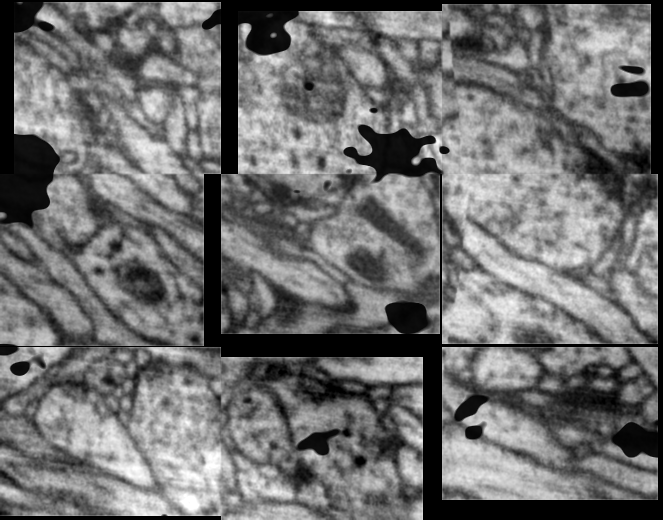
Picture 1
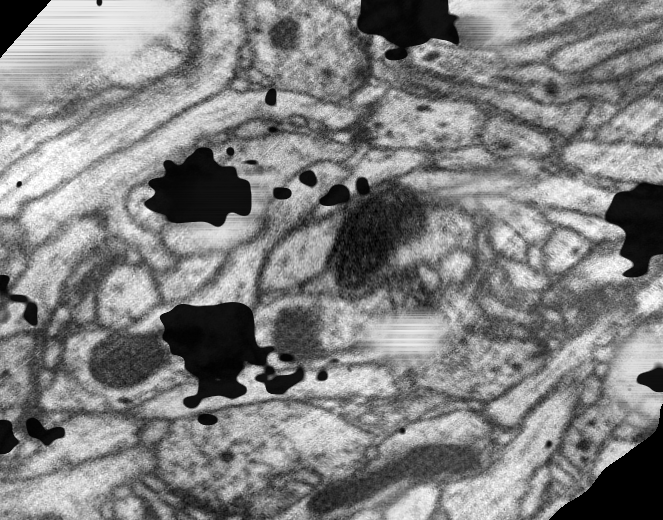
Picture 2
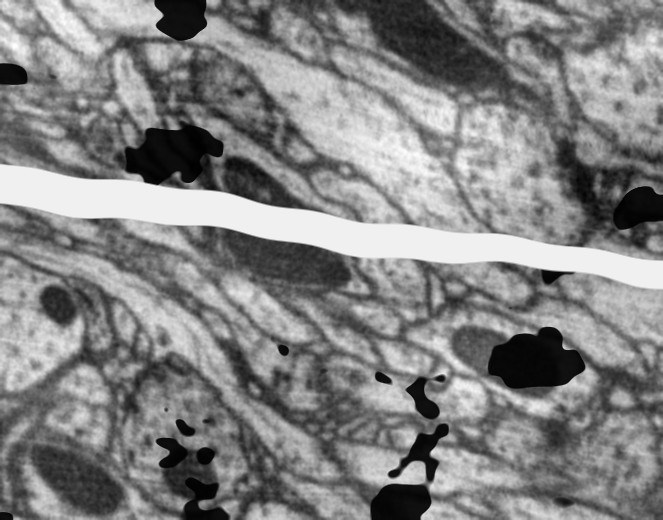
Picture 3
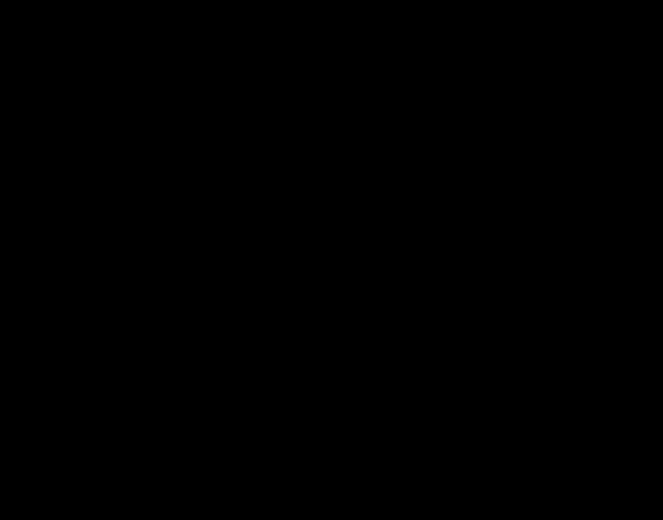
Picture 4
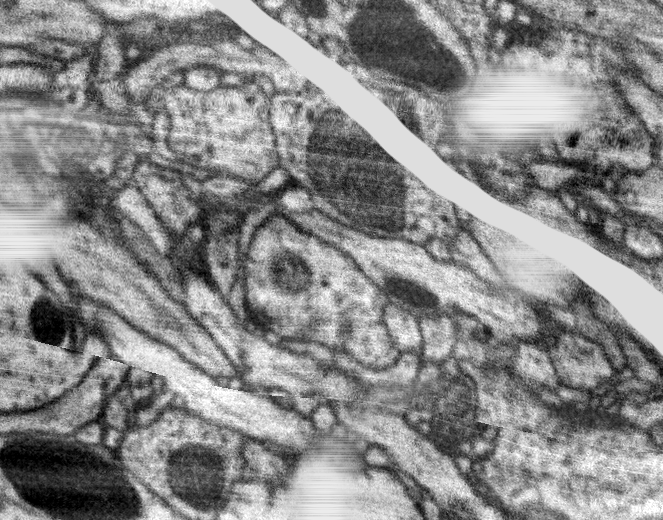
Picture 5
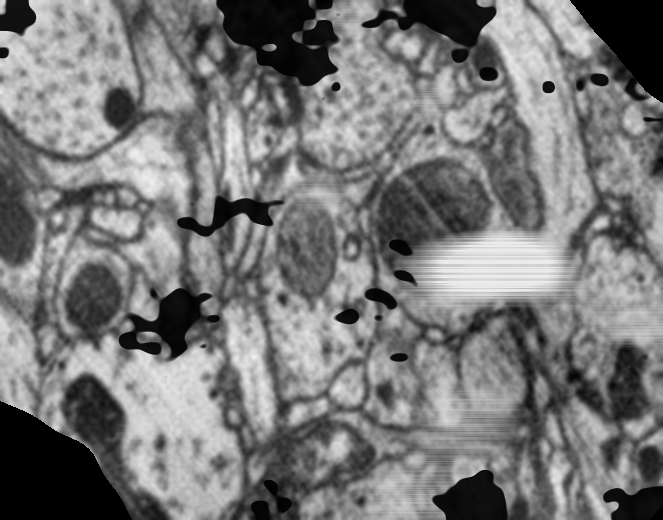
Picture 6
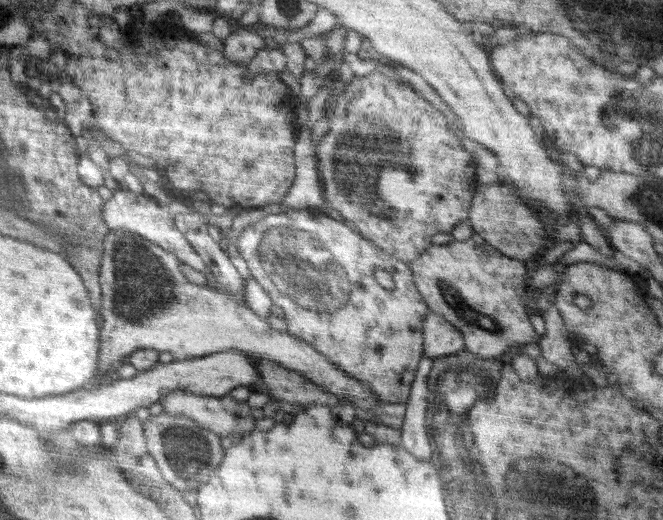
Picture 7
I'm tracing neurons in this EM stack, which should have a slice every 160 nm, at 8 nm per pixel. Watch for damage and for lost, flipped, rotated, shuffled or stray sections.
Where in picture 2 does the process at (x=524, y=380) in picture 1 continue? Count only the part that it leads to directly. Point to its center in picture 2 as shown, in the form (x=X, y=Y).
(x=124, y=294)

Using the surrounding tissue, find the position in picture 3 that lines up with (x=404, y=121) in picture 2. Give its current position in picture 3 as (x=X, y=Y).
(x=167, y=288)

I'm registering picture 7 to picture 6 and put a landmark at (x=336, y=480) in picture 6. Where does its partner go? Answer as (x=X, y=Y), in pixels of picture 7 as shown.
(x=489, y=413)

